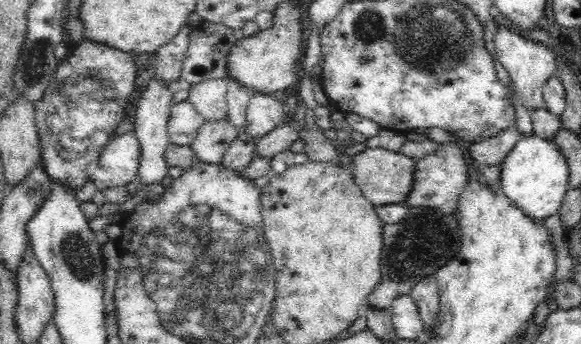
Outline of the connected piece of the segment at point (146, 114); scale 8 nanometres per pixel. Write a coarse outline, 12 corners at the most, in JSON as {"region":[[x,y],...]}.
{"region":[[151,77],[137,104],[139,176],[167,176],[171,81]]}

